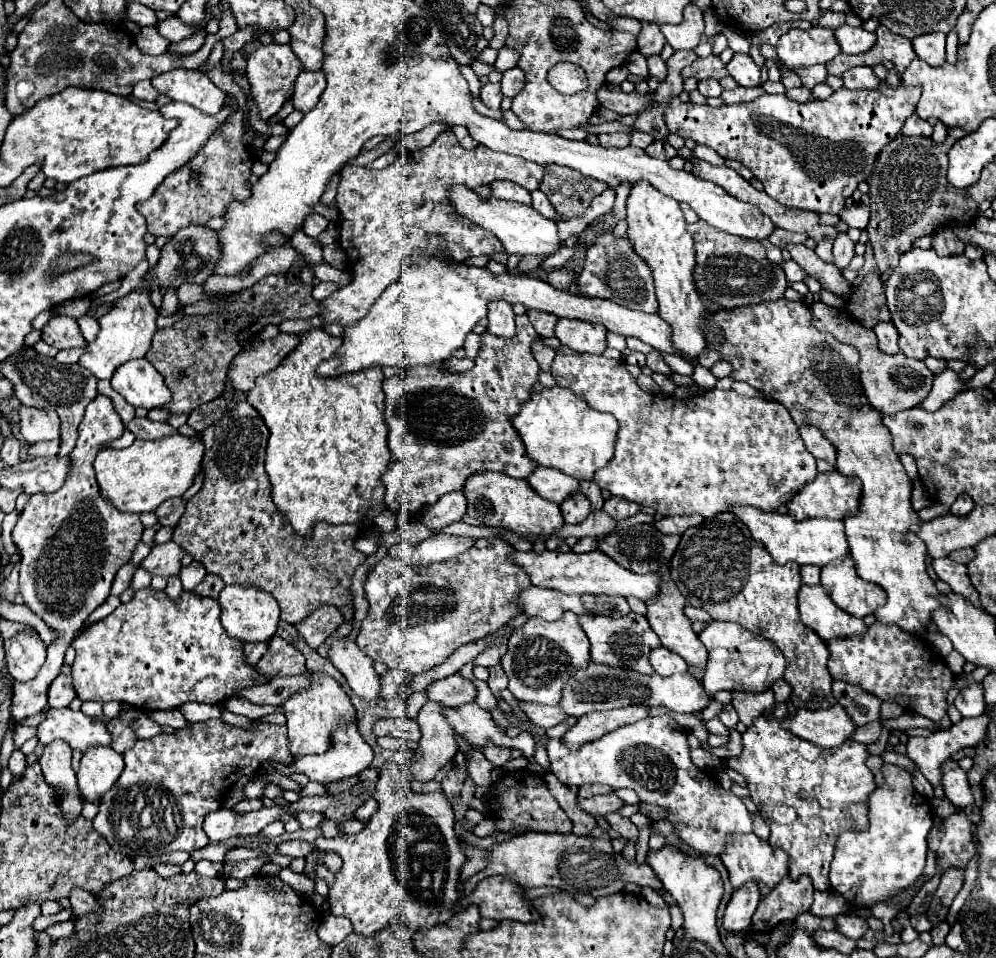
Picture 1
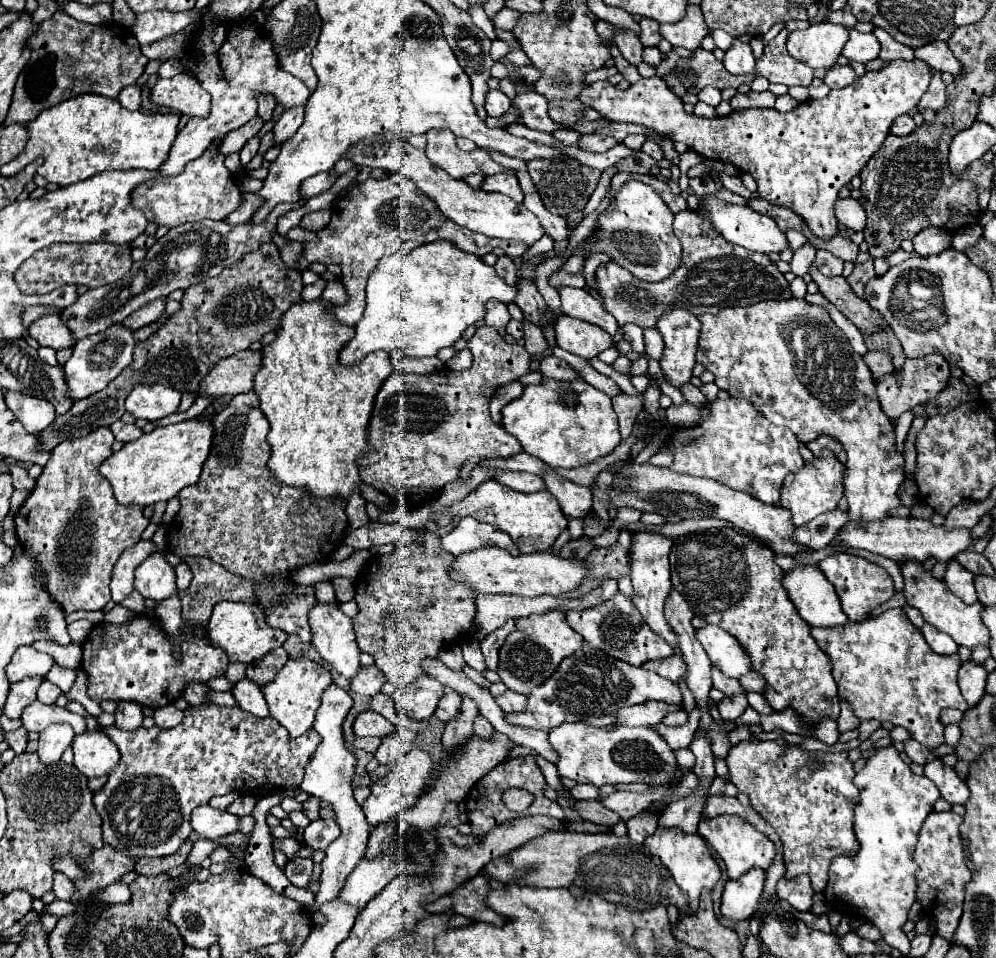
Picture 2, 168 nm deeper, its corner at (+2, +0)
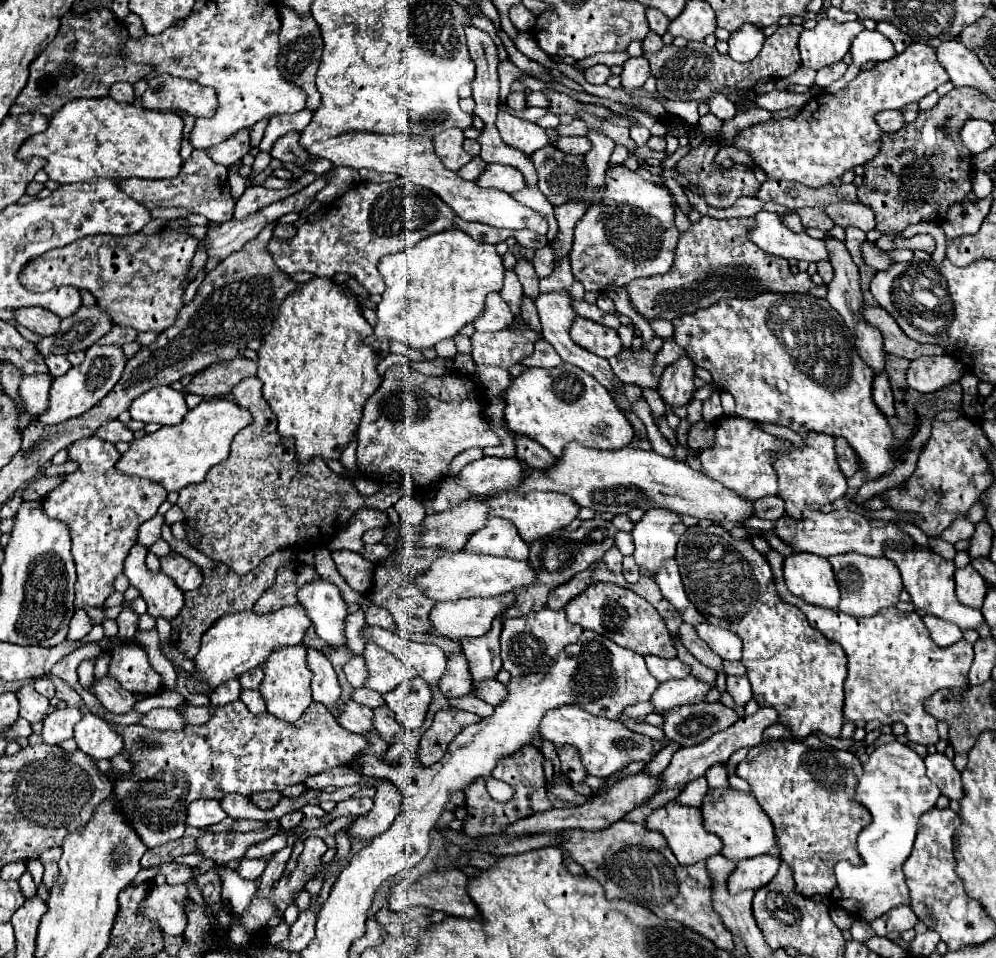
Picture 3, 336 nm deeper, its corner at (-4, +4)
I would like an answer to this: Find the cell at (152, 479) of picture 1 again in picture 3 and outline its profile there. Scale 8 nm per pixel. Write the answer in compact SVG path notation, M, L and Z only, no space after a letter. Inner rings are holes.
M204 399L196 409L190 409L184 417L182 423L178 425L164 425L160 427L156 433L148 433L146 437L142 439L134 439L130 443L130 449L118 459L116 463L116 469L120 473L126 473L126 475L136 475L136 477L144 477L144 479L150 479L158 485L162 485L168 493L170 491L180 491L182 487L190 485L190 483L202 483L206 473L210 471L210 467L218 465L220 461L224 461L230 453L230 443L234 439L234 435L244 429L248 423L252 421L250 413L242 407L238 407L236 403L232 401L226 401L226 399Z

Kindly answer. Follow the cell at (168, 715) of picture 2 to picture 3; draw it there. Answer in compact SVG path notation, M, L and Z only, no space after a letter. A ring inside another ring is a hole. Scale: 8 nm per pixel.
M184 705L184 707L180 707L180 711L182 711L184 719L188 719L190 725L202 725L202 723L206 723L208 717L210 717L210 707L208 707L208 705L206 705L206 707Z

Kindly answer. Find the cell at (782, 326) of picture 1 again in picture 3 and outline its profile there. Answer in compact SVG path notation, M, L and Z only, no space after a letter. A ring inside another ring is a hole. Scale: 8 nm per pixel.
M762 293L756 299L722 299L720 303L714 303L708 309L700 309L692 315L684 315L672 323L674 323L674 341L688 351L688 355L692 357L696 367L708 369L714 377L714 383L720 389L732 393L732 397L736 399L736 415L746 417L746 419L754 419L760 423L766 421L766 423L774 423L774 425L784 425L784 427L790 427L792 431L800 433L800 435L808 435L810 431L818 431L818 433L832 433L832 435L844 437L858 455L860 471L864 473L864 483L876 481L878 477L892 473L894 457L890 455L890 447L894 443L894 431L892 431L888 419L884 419L882 411L876 407L876 403L872 399L874 371L860 359L860 355L856 353L852 331L846 327L842 317L834 311L834 307L826 299L818 299L818 297L812 297L806 293L804 295L800 295L800 293L788 293L788 295L784 295L784 293Z

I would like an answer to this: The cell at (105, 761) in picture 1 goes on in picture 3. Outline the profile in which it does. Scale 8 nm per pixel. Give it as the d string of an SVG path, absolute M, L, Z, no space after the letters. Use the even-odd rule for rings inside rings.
M86 713L82 721L76 723L74 739L78 743L78 749L94 761L112 759L124 747L122 735L118 735L108 723L104 723L102 717L94 713Z

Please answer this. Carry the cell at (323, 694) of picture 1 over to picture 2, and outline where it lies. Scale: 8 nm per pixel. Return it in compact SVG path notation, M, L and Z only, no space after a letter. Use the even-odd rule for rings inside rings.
M306 657L288 659L286 665L276 673L276 677L262 687L264 699L268 703L270 717L274 717L282 727L286 727L290 737L304 735L314 723L314 715L316 715L316 709L318 709L318 699L330 683L332 683L332 677L322 665L318 665L318 663L314 663Z

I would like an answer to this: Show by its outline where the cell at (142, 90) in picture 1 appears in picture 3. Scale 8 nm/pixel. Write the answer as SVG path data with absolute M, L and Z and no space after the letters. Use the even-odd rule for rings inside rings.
M116 83L110 89L110 97L120 101L120 103L134 103L134 87L130 83Z

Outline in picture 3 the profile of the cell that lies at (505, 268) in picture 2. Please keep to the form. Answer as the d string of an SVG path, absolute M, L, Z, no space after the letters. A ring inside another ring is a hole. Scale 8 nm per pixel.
M506 269L504 275L504 287L500 291L502 299L508 303L510 311L514 313L514 317L520 317L520 303L522 303L522 285L518 281L518 275L514 273L514 269Z

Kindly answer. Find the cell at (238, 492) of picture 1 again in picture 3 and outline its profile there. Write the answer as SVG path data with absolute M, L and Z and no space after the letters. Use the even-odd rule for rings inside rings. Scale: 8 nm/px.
M248 377L240 381L232 389L232 395L242 409L250 411L252 423L238 431L238 435L232 441L228 459L212 467L204 483L184 487L184 491L180 491L178 497L178 505L184 511L186 525L200 533L196 549L208 555L210 559L226 563L238 575L246 575L248 571L256 569L268 555L280 549L292 549L294 553L300 553L328 547L360 507L386 511L400 499L400 483L386 483L376 495L362 497L356 491L354 483L350 479L342 479L340 475L336 475L324 459L312 459L312 463L308 465L298 465L294 459L294 443L290 439L282 439L276 431L278 421L272 409L268 407L266 399L262 397L262 383L258 377Z

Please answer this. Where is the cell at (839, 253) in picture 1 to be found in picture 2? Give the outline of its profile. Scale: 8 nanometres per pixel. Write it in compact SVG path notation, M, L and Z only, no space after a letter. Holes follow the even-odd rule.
M818 251L816 253L816 261L814 265L818 267L818 271L826 277L834 277L834 275L842 275L842 265L844 261L838 261L834 259L834 255L830 255L830 251Z

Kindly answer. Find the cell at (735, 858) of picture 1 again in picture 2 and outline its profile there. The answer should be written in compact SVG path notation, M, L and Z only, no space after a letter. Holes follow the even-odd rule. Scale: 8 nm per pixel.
M718 815L712 819L704 819L698 825L698 833L714 847L714 851L722 857L726 863L726 871L730 879L738 879L742 873L746 873L752 867L770 867L774 859L774 843L770 839L756 831L748 821L744 821L740 815Z

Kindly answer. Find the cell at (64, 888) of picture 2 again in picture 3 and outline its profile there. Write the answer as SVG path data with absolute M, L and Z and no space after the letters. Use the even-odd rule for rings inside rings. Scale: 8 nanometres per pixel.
M46 863L44 865L44 885L48 889L52 889L56 885L56 879L58 879L58 865L56 863Z

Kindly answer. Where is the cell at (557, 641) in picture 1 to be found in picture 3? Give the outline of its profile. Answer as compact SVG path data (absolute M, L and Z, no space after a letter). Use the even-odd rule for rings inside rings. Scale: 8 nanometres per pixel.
M544 609L526 617L516 617L516 619L506 619L502 635L500 635L500 647L502 647L502 663L504 669L512 677L524 677L528 673L540 671L540 667L548 665L560 651L564 651L566 645L572 645L578 641L582 633L580 625L574 625L566 619L564 609L552 611Z

